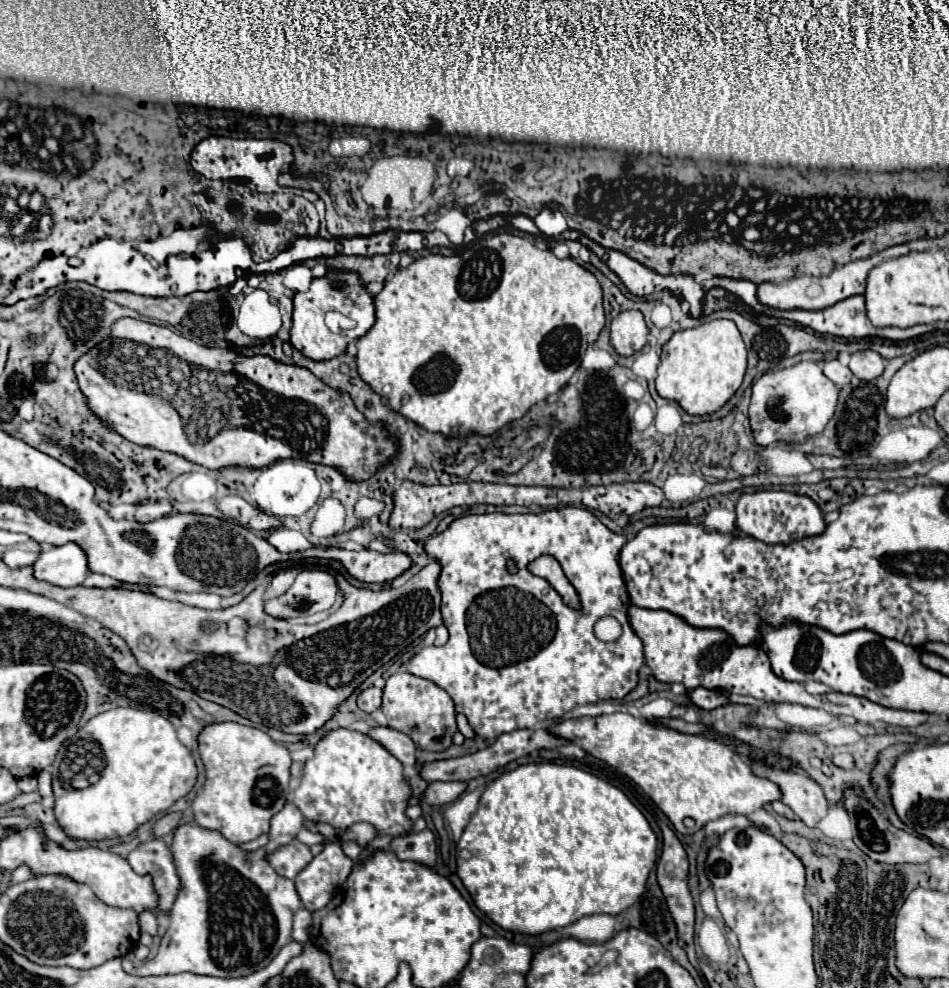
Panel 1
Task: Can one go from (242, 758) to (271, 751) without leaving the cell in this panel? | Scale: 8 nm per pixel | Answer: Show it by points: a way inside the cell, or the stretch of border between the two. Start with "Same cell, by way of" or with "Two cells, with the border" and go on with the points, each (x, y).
Same cell, by way of (257, 748)

